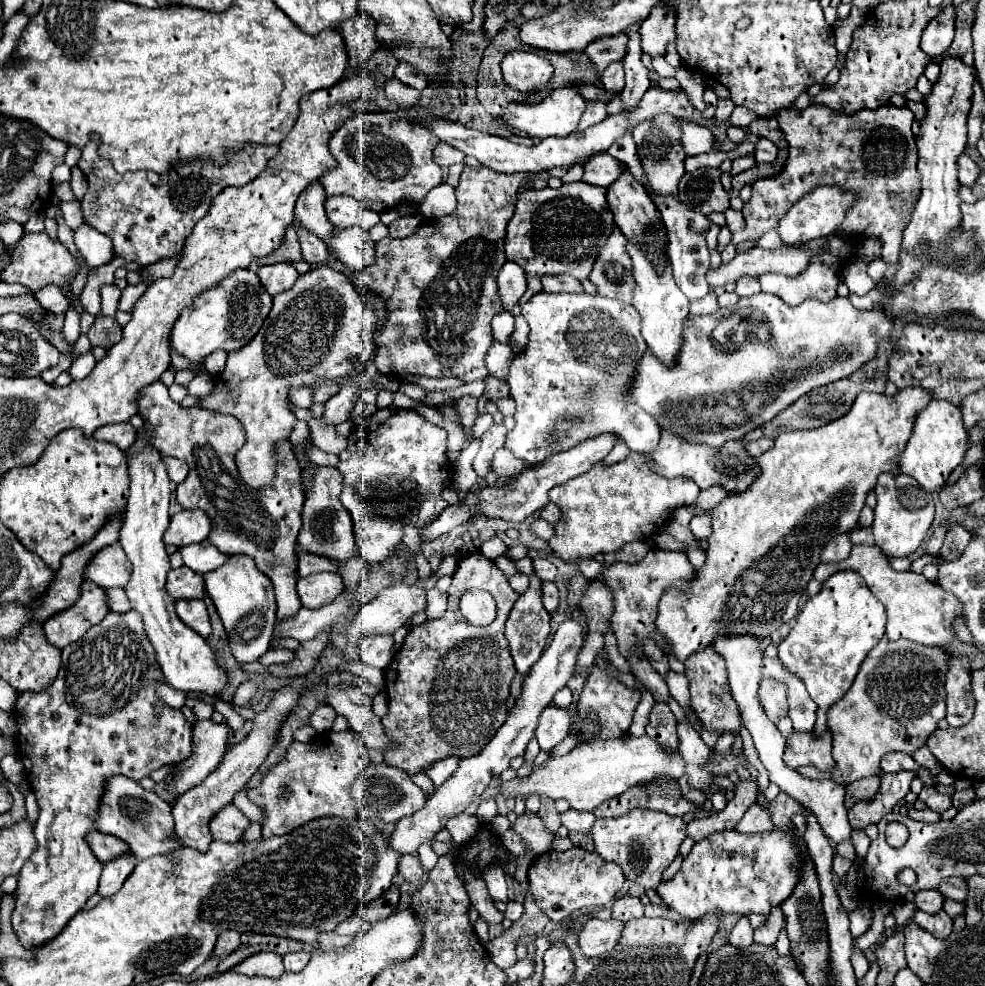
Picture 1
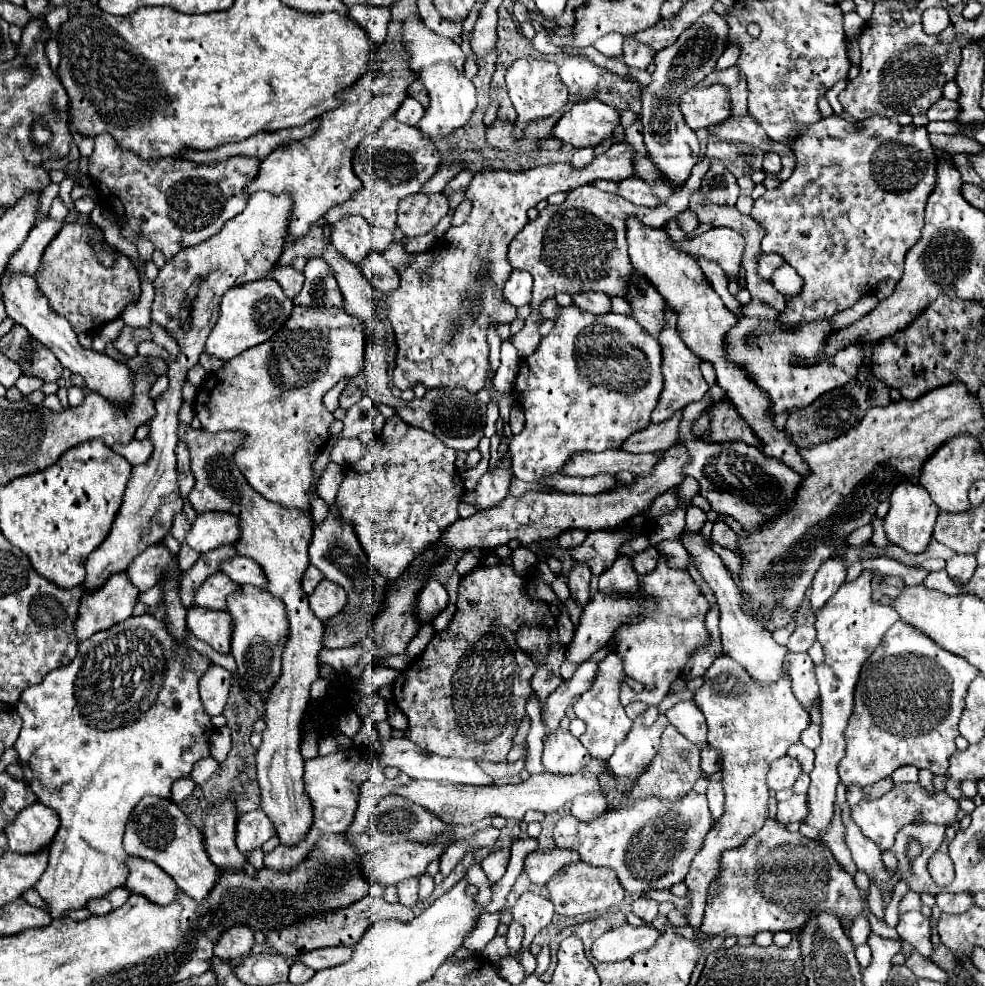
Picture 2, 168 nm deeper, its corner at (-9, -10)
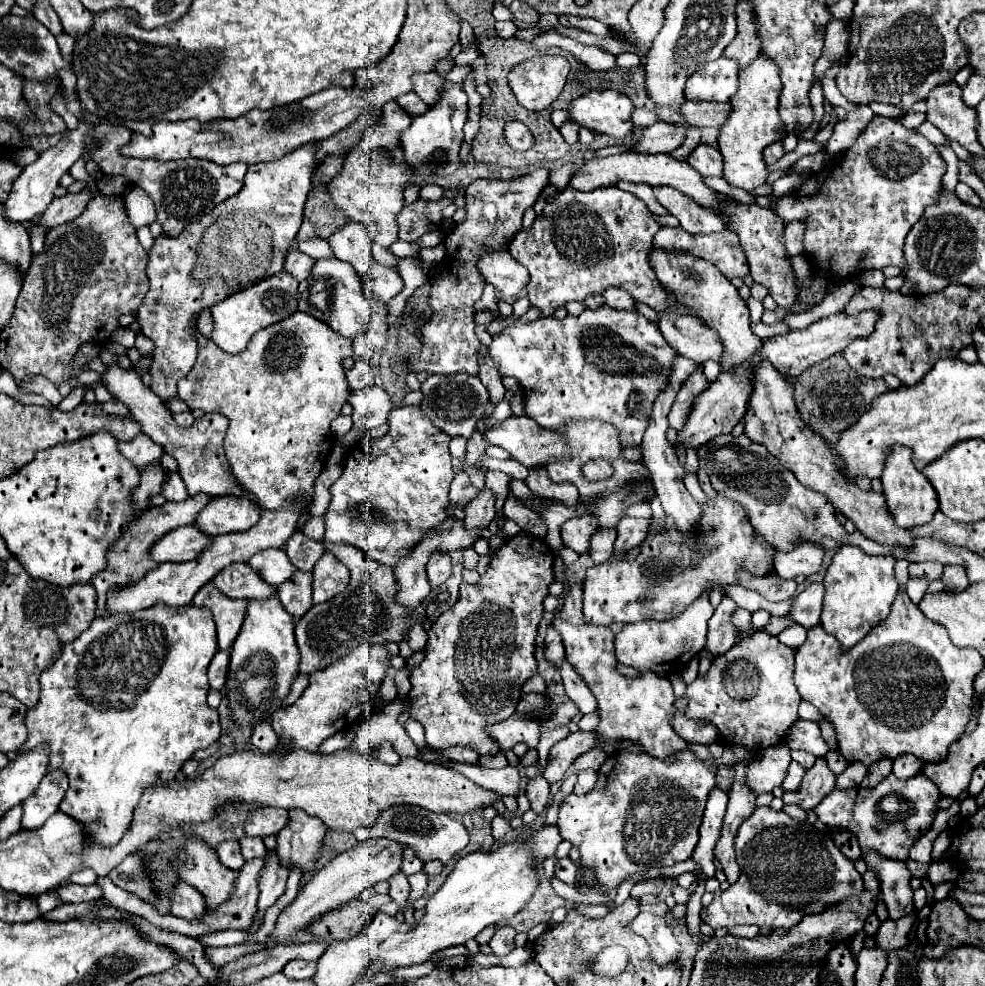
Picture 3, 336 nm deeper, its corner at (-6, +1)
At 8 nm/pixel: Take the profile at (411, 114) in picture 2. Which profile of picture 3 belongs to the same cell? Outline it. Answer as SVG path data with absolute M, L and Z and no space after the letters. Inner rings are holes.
M413 91L397 97L397 103L399 103L409 115L423 115L423 111L427 111L427 105L425 105Z

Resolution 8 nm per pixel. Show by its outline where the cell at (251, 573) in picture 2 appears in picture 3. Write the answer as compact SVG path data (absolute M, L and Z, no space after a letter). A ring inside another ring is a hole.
M263 549L251 559L245 561L249 567L255 569L255 573L261 575L263 581L269 585L279 585L285 579L289 579L297 567L291 565L287 553L283 549Z

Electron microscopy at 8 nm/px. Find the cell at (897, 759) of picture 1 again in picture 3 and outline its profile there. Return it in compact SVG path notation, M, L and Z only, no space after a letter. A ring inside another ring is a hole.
M901 755L899 759L893 761L893 773L899 779L909 779L911 775L917 775L923 767L921 759L915 759L913 755Z

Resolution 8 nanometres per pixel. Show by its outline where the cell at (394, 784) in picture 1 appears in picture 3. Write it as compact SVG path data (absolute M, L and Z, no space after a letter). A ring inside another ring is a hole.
M393 805L393 807L385 809L371 827L357 827L353 833L355 833L357 841L367 841L371 837L393 839L397 843L413 847L423 861L439 859L445 865L453 859L453 855L457 851L461 851L469 843L469 835L467 835L467 829L463 823L459 823L457 819L453 819L449 815L439 817L433 811L427 811L427 809L421 809L415 805Z

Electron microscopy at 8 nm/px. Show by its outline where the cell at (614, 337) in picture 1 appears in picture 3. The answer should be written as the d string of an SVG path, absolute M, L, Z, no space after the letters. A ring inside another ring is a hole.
M603 305L599 309L587 307L581 315L567 315L565 319L547 317L533 323L511 325L493 337L489 355L499 363L503 375L519 381L525 393L525 413L529 413L529 417L545 429L559 431L567 425L567 421L599 419L611 423L619 431L623 447L635 447L641 445L651 405L665 387L675 349L667 345L655 323L637 311L617 311Z

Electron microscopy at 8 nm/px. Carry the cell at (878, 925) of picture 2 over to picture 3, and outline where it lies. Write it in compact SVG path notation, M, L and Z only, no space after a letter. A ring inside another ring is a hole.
M757 807L755 813L745 819L745 823L739 827L735 837L735 853L737 857L743 857L743 875L735 885L731 885L727 891L723 891L709 907L703 907L701 919L703 923L711 925L713 929L725 927L731 929L735 925L757 925L767 929L791 929L795 923L799 923L809 913L821 913L827 907L841 903L843 899L849 899L853 895L863 893L863 879L853 867L853 861L849 861L833 843L831 837L827 837L823 831L819 831L809 821L797 821L785 815L783 811L773 811L771 807Z

